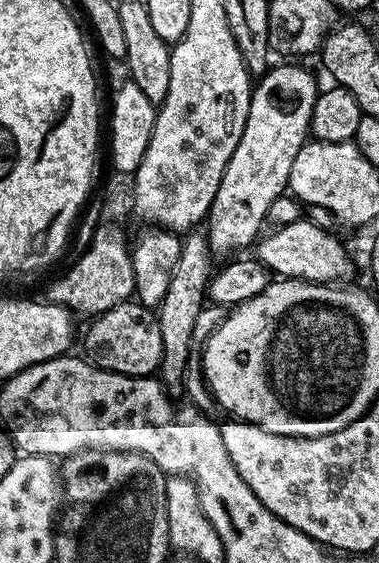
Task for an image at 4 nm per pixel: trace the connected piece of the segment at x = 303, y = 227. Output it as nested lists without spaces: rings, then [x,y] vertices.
[[[303,218],[283,228],[267,231],[257,241],[256,259],[278,278],[307,280],[313,284],[346,282],[354,272],[354,260],[334,235],[333,231],[321,229]]]

